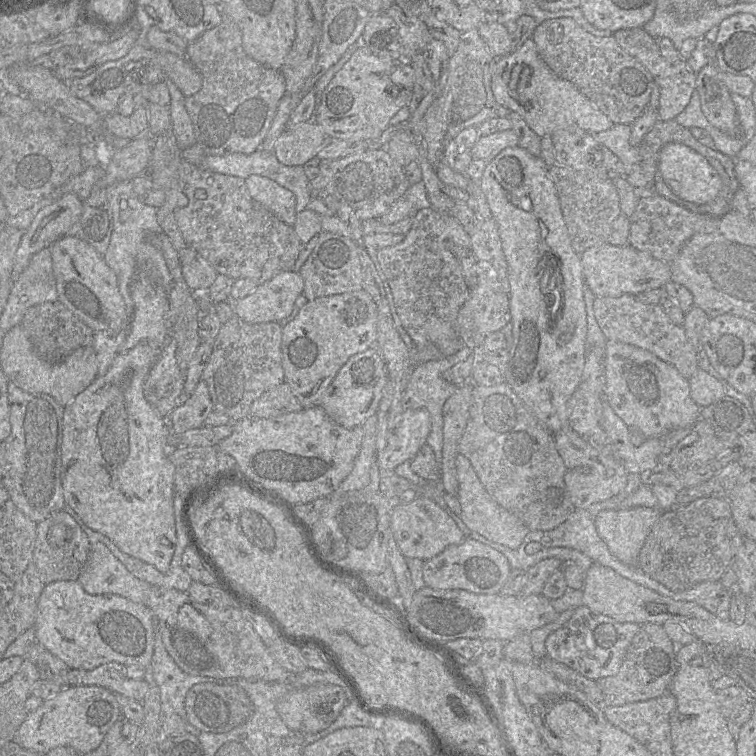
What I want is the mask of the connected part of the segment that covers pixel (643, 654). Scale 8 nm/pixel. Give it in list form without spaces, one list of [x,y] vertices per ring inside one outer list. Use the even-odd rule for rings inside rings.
[[[653,623],[640,625],[618,673],[597,680],[602,693],[602,707],[644,702],[662,696],[670,688],[680,668],[677,650],[678,646],[668,637],[662,625]]]

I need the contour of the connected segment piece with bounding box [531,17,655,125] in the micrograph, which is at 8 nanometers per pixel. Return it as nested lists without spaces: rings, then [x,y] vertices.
[[[560,17],[538,24],[531,38],[539,56],[552,72],[575,85],[614,124],[632,125],[647,108],[654,77],[620,47],[613,35],[594,36],[572,18]]]

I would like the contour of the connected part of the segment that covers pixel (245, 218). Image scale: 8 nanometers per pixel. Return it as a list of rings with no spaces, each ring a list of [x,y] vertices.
[[[182,159],[179,165],[179,185],[188,203],[182,208],[175,209],[174,218],[177,226],[187,246],[206,259],[218,274],[234,280],[248,278],[262,284],[281,272],[293,269],[303,244],[293,226],[279,220],[251,198],[245,179],[212,172]]]

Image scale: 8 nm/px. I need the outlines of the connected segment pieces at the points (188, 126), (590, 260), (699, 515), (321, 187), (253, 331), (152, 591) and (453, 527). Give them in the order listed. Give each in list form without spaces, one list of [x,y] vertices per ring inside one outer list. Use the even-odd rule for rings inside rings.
[[[165,79],[169,94],[169,111],[171,129],[180,150],[186,149],[196,143],[192,122],[185,108],[185,96],[169,79]]]
[[[604,243],[585,250],[581,255],[583,283],[596,297],[637,295],[647,290],[663,288],[671,281],[670,264],[653,258],[649,253],[631,247]]]
[[[726,496],[700,497],[662,512],[640,550],[638,565],[672,590],[685,590],[704,581],[720,581],[732,565],[732,540],[737,533]]]
[[[365,149],[344,158],[323,160],[319,164],[318,175],[309,181],[309,185],[312,197],[318,192],[327,192],[341,203],[349,205],[361,221],[379,219],[399,198],[404,196],[410,186],[403,167],[385,149]]]
[[[237,317],[221,325],[201,377],[208,385],[213,411],[224,413],[231,422],[237,422],[248,416],[255,399],[284,381],[282,328],[279,322],[247,323]]]
[[[91,544],[87,561],[79,574],[77,581],[84,591],[90,595],[117,595],[131,602],[152,607],[159,597],[159,588],[134,577],[125,566],[119,562],[108,548],[101,544]]]
[[[417,497],[410,503],[394,506],[390,516],[390,529],[398,549],[405,558],[427,561],[440,554],[446,547],[461,543],[465,536],[452,517],[426,497]]]

